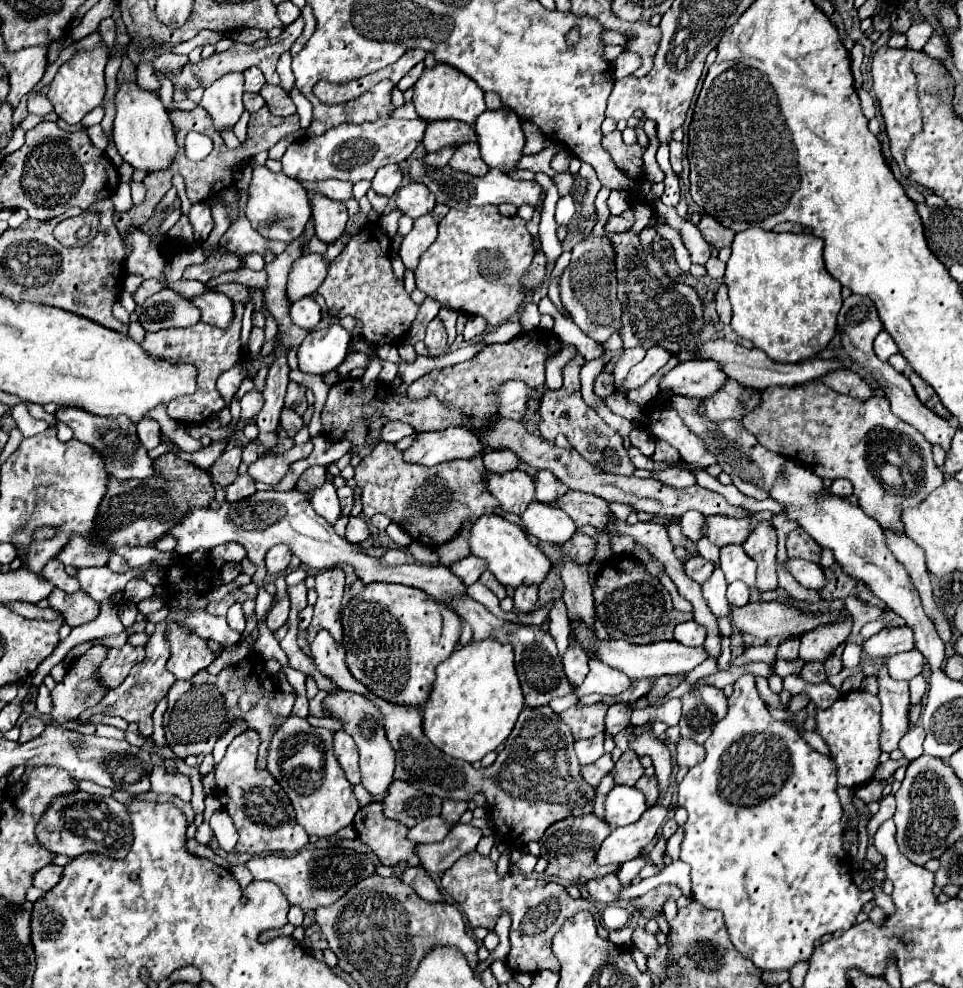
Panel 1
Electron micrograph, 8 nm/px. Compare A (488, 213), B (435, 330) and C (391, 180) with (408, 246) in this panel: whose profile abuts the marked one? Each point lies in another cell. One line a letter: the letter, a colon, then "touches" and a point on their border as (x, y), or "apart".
A: touches (428, 246)
B: apart
C: apart

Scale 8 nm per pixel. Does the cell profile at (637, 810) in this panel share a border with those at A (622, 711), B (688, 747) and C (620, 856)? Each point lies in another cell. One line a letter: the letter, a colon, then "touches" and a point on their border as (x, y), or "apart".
A: apart
B: apart
C: touches (632, 822)

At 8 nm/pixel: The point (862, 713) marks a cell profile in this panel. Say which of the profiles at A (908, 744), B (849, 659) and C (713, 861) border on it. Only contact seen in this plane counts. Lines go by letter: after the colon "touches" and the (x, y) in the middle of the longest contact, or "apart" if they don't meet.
A: apart
B: apart
C: touches (836, 769)

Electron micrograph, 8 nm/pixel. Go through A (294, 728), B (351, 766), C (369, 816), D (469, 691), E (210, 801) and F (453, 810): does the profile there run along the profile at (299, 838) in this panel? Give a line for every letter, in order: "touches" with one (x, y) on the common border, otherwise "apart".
A: touches (289, 800)
B: apart
C: apart
D: apart
E: touches (219, 800)
F: apart

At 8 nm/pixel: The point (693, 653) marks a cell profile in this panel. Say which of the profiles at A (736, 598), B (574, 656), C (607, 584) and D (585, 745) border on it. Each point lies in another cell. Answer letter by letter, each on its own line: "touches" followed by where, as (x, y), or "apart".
A: apart
B: touches (582, 646)
C: touches (640, 644)
D: apart

